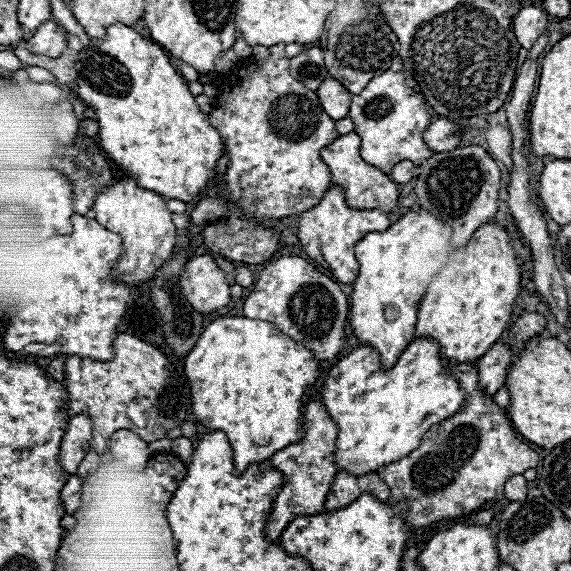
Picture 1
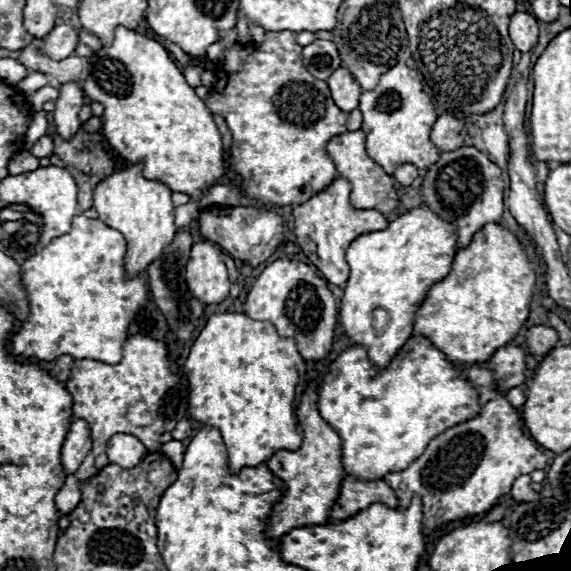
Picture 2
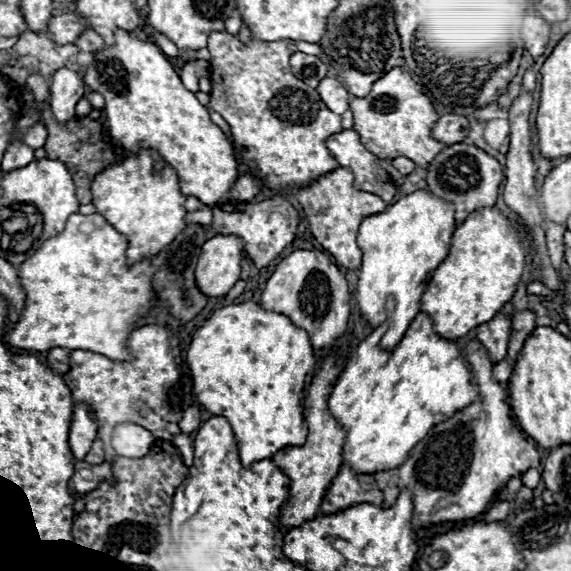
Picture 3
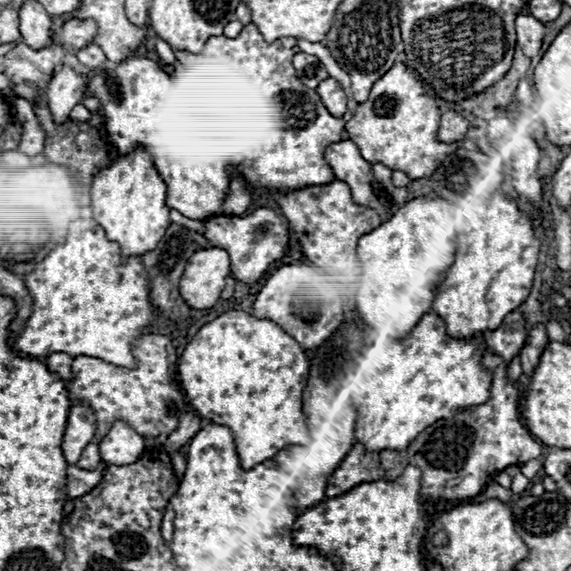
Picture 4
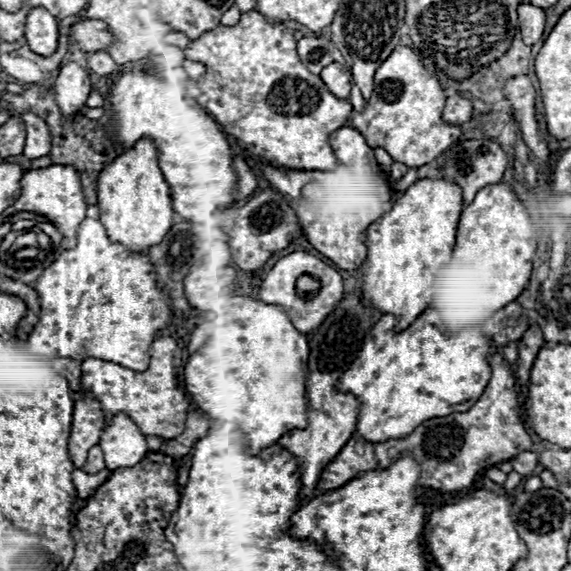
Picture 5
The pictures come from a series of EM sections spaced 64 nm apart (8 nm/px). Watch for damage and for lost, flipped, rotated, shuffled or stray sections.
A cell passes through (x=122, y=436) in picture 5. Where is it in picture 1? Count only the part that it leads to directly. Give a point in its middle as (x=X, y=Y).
(x=135, y=453)

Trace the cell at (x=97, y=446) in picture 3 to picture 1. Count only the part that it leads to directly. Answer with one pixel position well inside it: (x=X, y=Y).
(x=90, y=465)

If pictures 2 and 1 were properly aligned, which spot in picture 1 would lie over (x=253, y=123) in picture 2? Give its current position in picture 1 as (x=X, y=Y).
(x=251, y=133)

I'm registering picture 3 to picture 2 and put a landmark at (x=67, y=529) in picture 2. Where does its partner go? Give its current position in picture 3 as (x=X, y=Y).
(x=82, y=520)

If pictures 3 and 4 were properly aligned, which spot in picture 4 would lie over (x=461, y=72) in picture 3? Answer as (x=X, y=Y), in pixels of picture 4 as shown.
(x=457, y=72)

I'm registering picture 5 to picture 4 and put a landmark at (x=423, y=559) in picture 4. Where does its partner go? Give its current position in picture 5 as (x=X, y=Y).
(x=417, y=556)

